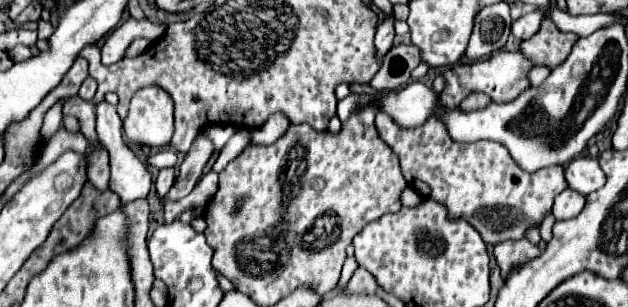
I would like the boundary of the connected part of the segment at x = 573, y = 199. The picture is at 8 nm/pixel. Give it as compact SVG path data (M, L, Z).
M564 189L560 195L556 195L552 213L556 219L572 219L584 209L584 203L586 203L584 195L576 193L572 189Z

